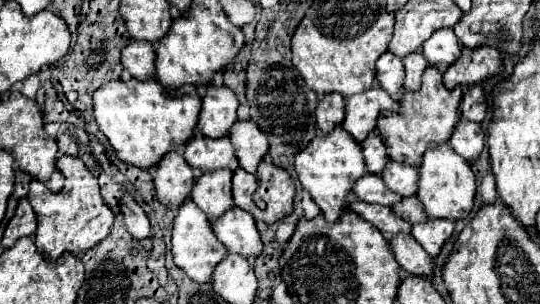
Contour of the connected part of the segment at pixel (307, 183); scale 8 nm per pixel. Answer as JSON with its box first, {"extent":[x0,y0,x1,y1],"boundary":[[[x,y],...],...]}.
{"extent":[295,126,365,222],"boundary":[[[335,126],[329,134],[313,138],[303,150],[295,154],[295,170],[301,186],[311,194],[311,198],[319,204],[323,216],[331,222],[339,218],[347,194],[351,192],[351,184],[365,174],[363,154],[357,140],[345,132],[341,126]]]}

